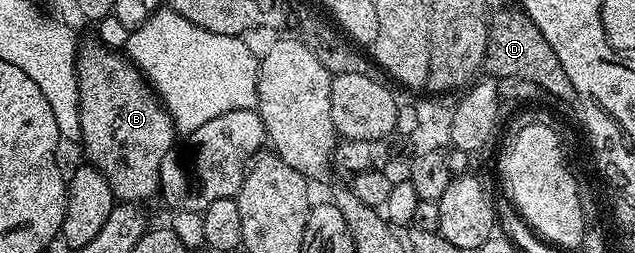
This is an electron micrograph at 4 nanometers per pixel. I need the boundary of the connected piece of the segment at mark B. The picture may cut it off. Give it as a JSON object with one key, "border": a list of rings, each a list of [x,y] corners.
{"border":[[[98,41],[84,42],[80,46],[75,56],[75,76],[79,86],[79,139],[87,154],[86,162],[105,177],[118,202],[143,205],[139,203],[156,198],[159,195],[161,161],[165,161],[165,153],[177,143],[175,123],[163,106],[163,100],[123,51],[111,51]]]}

